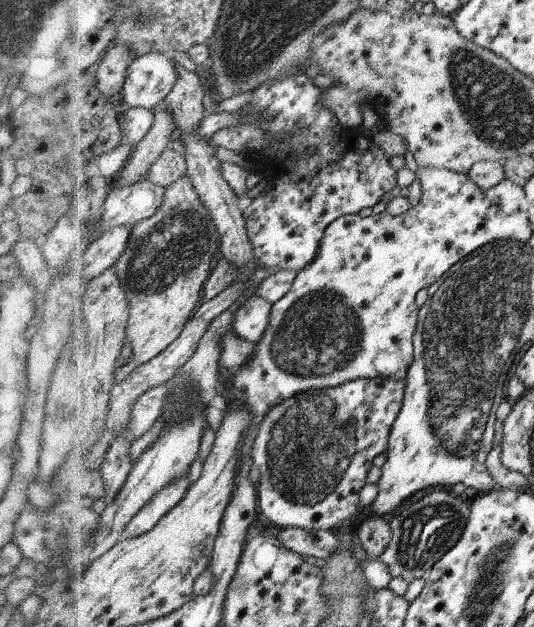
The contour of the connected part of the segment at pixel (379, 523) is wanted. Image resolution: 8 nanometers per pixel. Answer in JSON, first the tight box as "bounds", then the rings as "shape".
{"bounds":[357,515,392,559],"shape":[[[367,515],[357,528],[359,542],[369,557],[379,559],[392,537],[387,518]]]}

